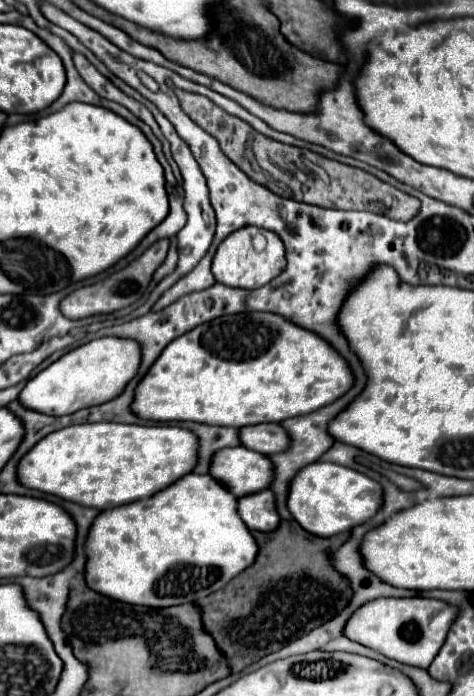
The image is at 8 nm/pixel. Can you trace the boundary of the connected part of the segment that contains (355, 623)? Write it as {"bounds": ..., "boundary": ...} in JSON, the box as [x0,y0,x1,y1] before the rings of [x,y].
{"bounds":[344,599,456,669],"boundary":[[[374,599],[358,607],[344,625],[344,635],[364,647],[396,659],[398,663],[428,669],[432,659],[444,645],[448,627],[456,617],[456,607],[448,607],[444,601],[436,599]]]}

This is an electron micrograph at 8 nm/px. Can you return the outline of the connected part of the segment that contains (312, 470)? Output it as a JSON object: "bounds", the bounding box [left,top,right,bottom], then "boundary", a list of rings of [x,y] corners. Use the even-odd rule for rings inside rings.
{"bounds":[286,461,382,537],"boundary":[[[316,461],[302,467],[292,479],[286,505],[302,529],[318,537],[332,537],[370,519],[380,509],[380,503],[382,487],[374,479],[338,463]]]}

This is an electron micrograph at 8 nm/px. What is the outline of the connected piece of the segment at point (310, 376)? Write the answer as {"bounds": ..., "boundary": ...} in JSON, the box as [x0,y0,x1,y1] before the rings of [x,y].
{"bounds":[132,313,354,427],"boundary":[[[238,313],[202,323],[164,347],[162,355],[152,363],[148,373],[140,379],[132,413],[152,421],[196,421],[220,427],[258,425],[258,419],[272,419],[266,423],[280,423],[284,419],[316,411],[344,395],[354,383],[352,371],[336,351],[312,331],[304,331],[284,317],[274,313]]]}

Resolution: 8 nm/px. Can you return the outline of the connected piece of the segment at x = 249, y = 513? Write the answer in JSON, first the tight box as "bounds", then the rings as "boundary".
{"bounds":[238,489,280,531],"boundary":[[[270,489],[238,497],[238,513],[250,531],[274,531],[280,521]]]}

